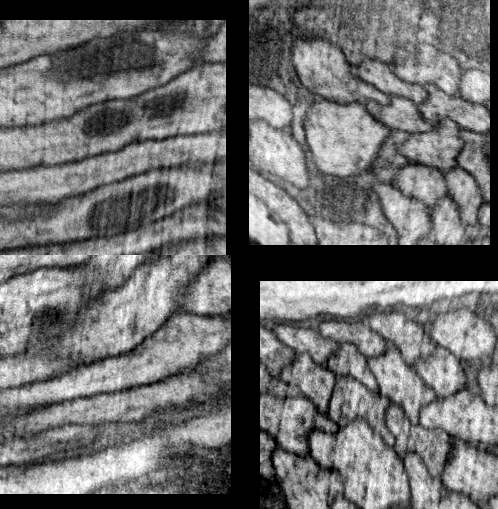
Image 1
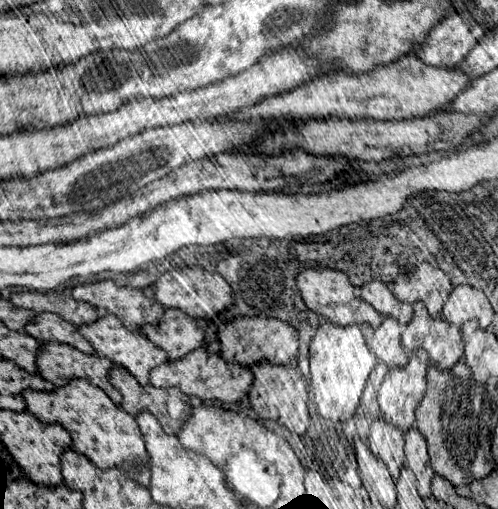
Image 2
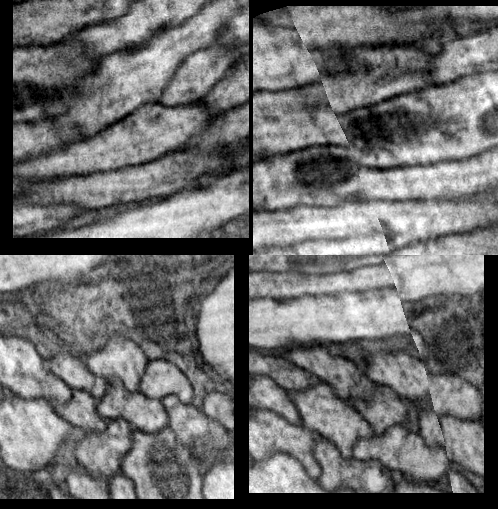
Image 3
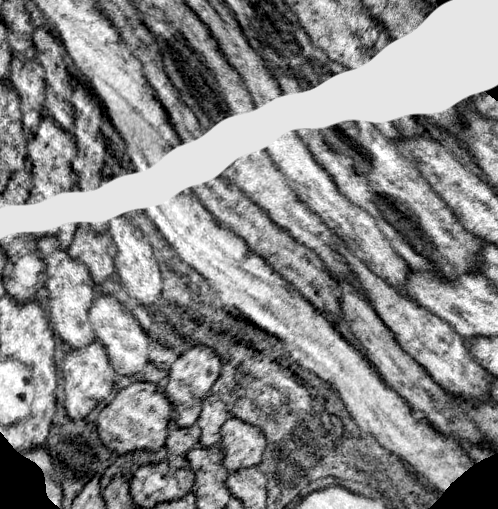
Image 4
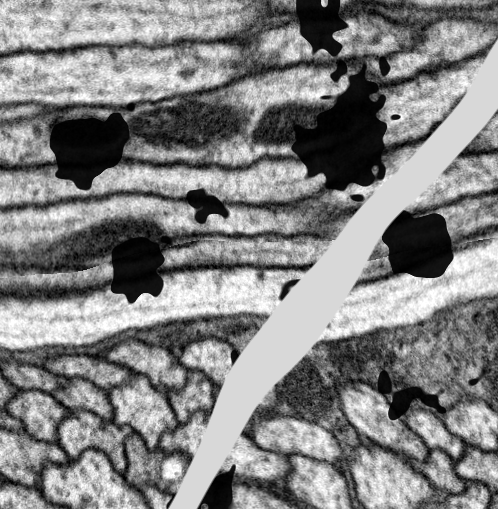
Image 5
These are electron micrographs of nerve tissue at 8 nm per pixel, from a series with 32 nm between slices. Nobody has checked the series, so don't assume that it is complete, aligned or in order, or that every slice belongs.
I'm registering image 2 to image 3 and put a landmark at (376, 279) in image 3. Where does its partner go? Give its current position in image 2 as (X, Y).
(158, 194)

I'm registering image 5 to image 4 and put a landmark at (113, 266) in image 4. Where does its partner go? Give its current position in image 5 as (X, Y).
(207, 382)

